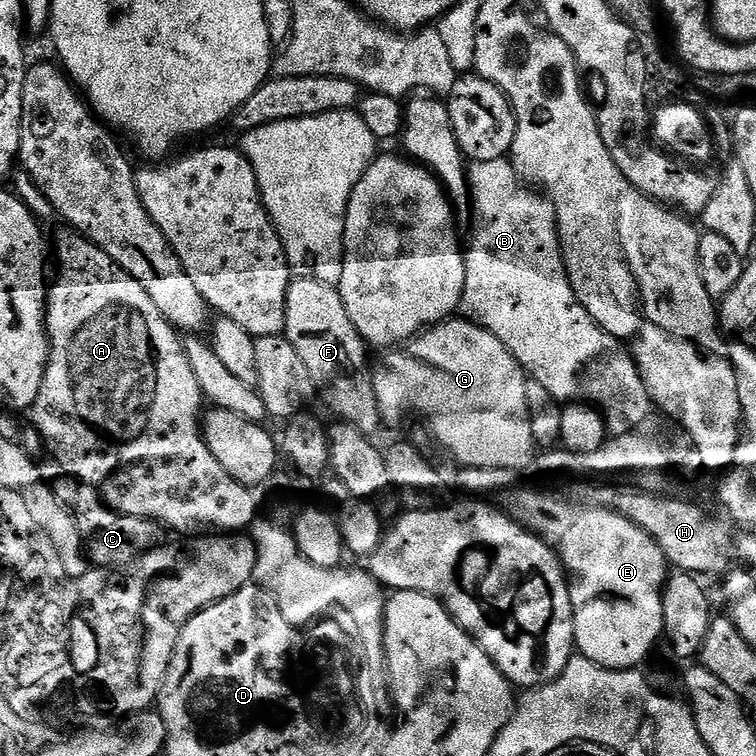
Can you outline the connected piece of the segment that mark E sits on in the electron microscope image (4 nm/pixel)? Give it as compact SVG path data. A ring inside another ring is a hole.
M524 488L516 500L520 505L514 511L515 519L529 532L545 540L564 564L570 581L568 589L574 614L575 651L603 668L639 669L640 663L655 650L656 643L659 640L661 643L664 636L664 586L668 582L670 565L658 542L634 526L634 522L622 518L622 514L571 499L563 500L552 492Z

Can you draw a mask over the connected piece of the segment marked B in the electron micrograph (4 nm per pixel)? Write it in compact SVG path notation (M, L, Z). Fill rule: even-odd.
M508 158L494 162L473 163L468 168L468 188L470 191L470 213L472 212L472 245L467 245L464 254L466 286L462 290L459 315L463 319L469 320L471 324L482 326L482 330L490 330L490 334L494 334L494 338L498 338L498 342L502 342L502 346L506 346L506 350L510 350L510 354L525 373L531 379L542 382L542 386L546 386L546 390L550 390L550 394L555 400L558 402L587 402L599 408L604 413L604 419L612 436L632 432L639 423L653 415L652 399L642 382L636 359L628 351L624 341L614 338L609 332L602 330L602 326L598 326L598 322L594 322L594 318L590 318L586 306L582 306L582 302L578 302L576 292L570 286L570 278L564 265L564 251L560 249L560 227L556 225L556 207L553 206L552 201L543 191L525 183L519 172L516 171L512 160Z

